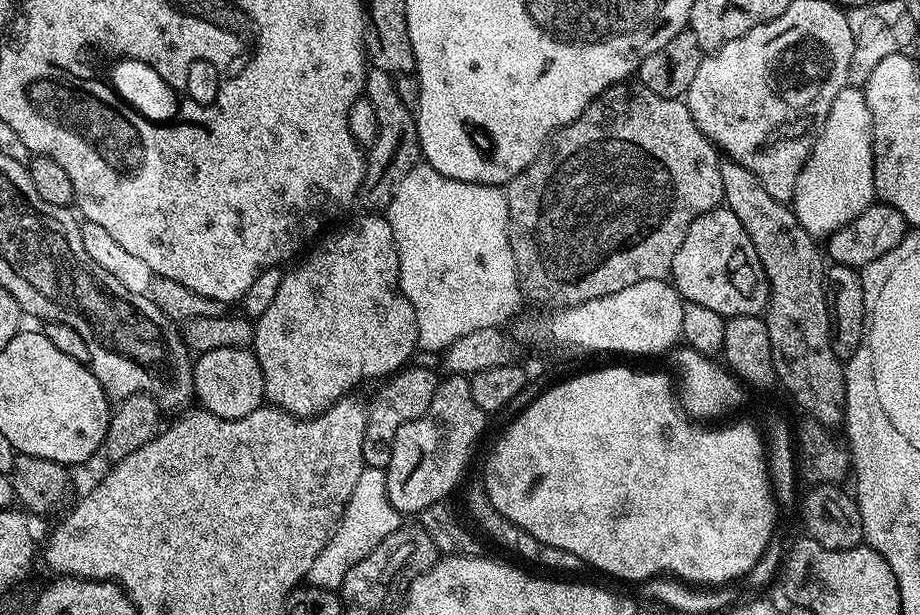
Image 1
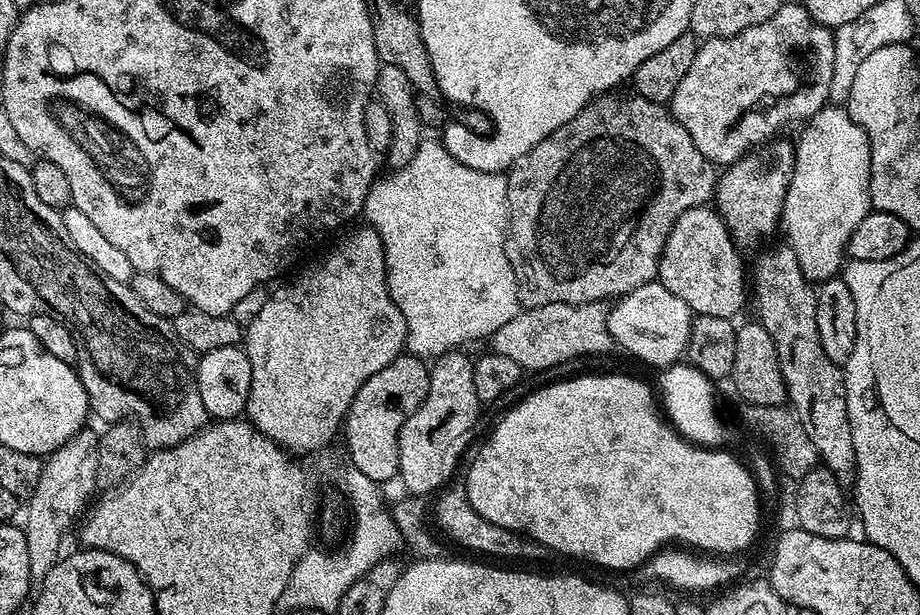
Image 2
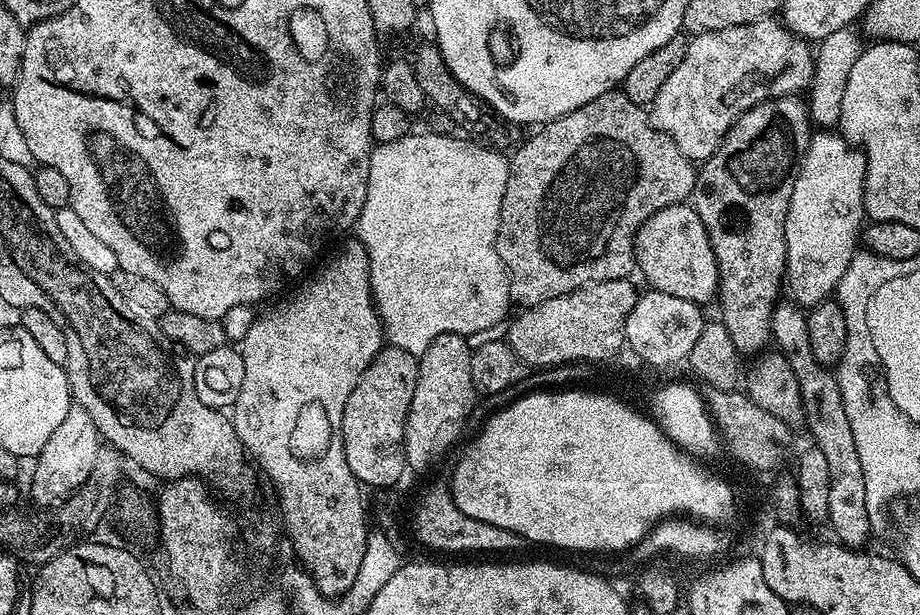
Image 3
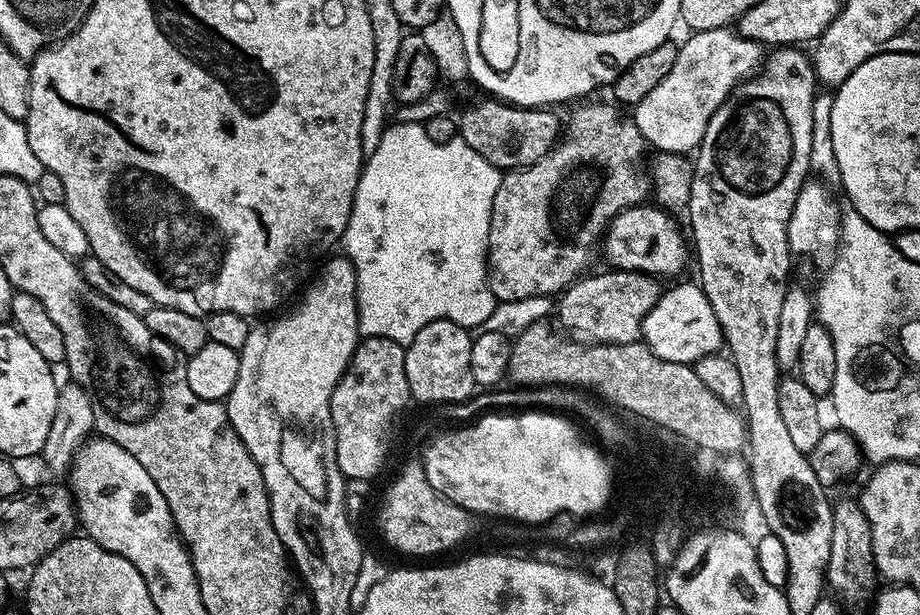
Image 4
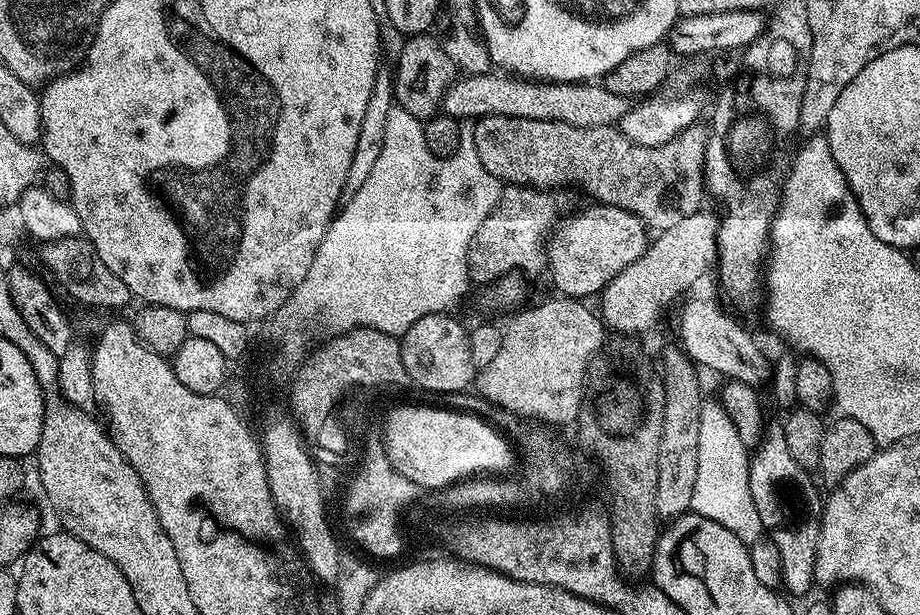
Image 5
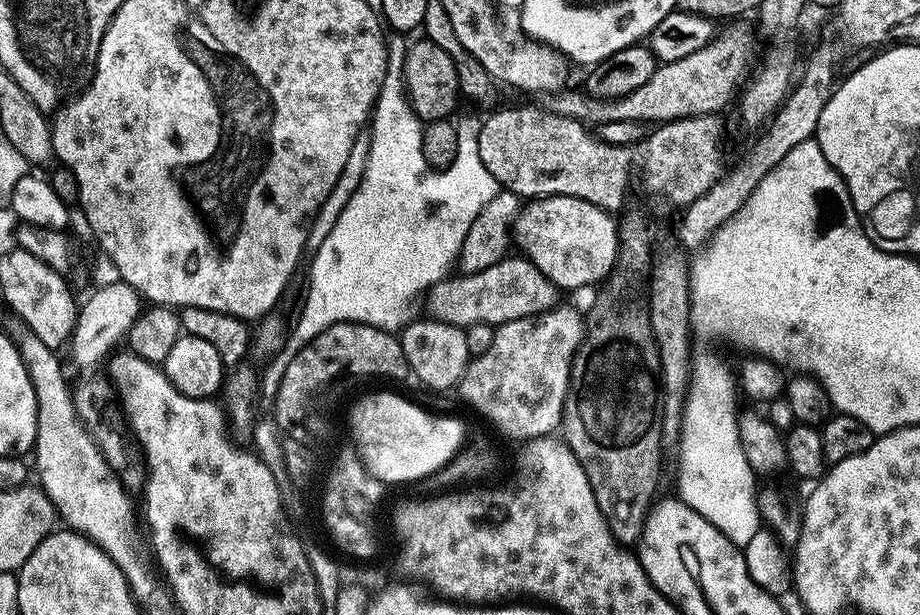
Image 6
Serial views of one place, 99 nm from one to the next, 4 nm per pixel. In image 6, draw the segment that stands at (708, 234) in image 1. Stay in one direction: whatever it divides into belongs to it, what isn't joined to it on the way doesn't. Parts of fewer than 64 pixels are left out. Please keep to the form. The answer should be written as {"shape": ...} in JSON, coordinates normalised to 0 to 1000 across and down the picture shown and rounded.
{"shape":[[[588,319],[566,337],[557,366],[559,397],[605,470],[635,468],[661,454],[670,429],[670,374],[672,364],[655,338],[633,322]]]}

